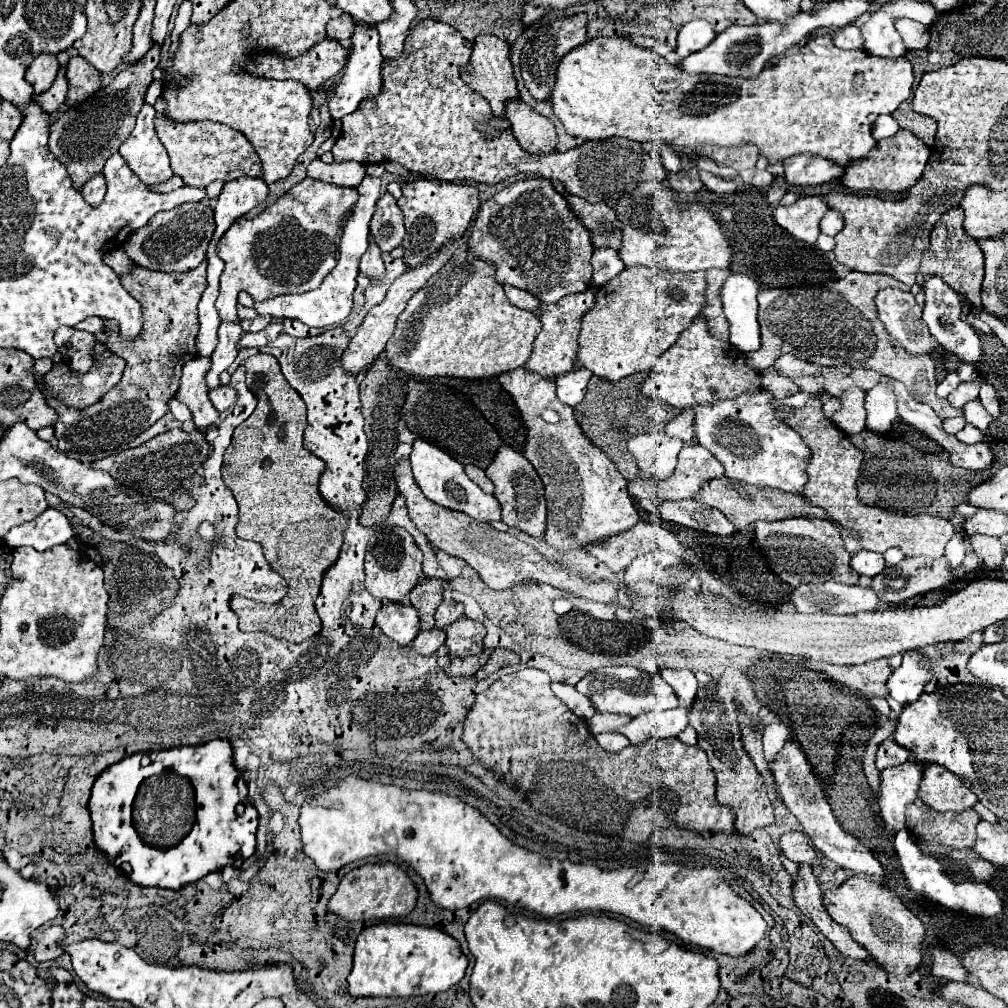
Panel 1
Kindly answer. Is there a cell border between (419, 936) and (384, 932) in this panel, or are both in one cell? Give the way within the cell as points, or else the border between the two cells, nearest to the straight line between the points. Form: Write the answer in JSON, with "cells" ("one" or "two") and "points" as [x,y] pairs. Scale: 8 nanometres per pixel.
{"cells":"one","points":[[406,928]]}

